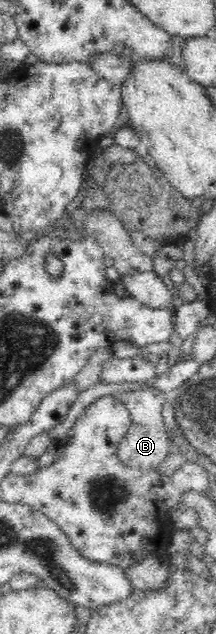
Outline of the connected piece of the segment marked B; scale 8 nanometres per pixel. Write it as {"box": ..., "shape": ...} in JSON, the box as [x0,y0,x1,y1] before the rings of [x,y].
{"box":[113,385,171,470],"shape":[[[153,385],[148,388],[139,388],[139,390],[123,390],[115,392],[113,398],[122,402],[128,412],[130,412],[131,424],[125,438],[117,446],[117,456],[119,460],[131,468],[141,470],[156,470],[156,468],[170,454],[171,445],[168,442],[167,432],[163,423],[163,403],[166,402],[169,395],[157,389]]]}

